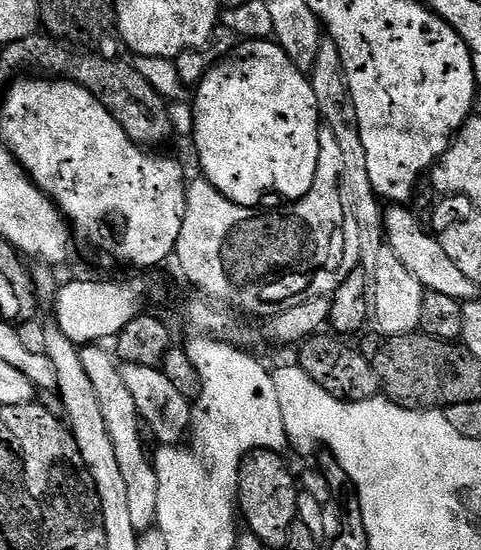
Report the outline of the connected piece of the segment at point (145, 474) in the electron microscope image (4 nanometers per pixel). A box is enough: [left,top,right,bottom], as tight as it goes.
[80,345,158,532]

